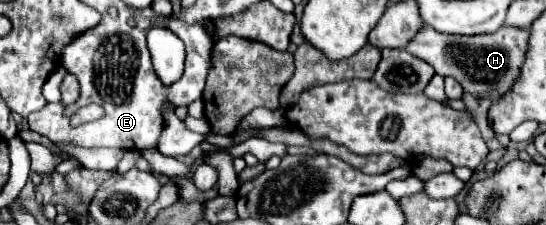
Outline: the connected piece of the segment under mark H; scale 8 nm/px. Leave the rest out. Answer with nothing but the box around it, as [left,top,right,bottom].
[406,26,526,98]

